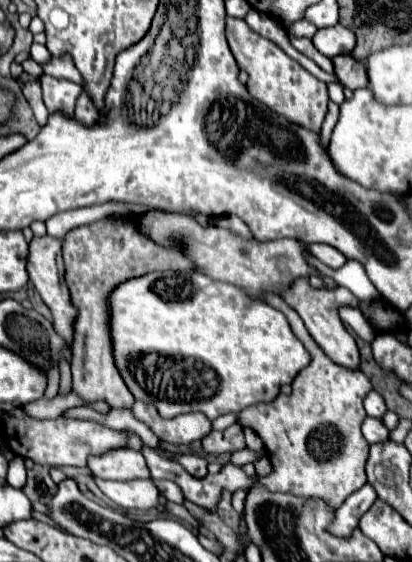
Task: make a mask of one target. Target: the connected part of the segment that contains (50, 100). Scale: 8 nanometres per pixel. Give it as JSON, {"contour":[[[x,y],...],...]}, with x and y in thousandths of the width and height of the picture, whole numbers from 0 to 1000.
{"contour":[[[112,132],[97,135],[97,146],[102,146],[102,174],[117,199],[155,196],[160,203],[180,203],[180,185],[184,185],[184,174],[194,171],[189,149],[170,142],[141,142]]]}

